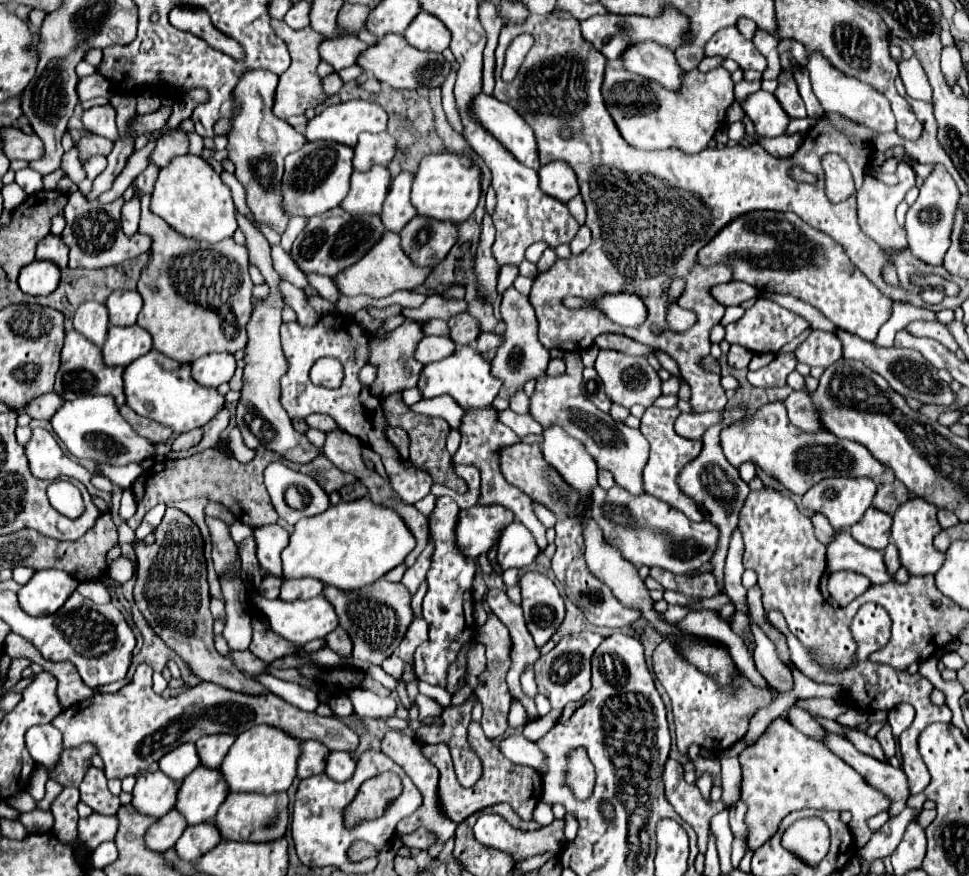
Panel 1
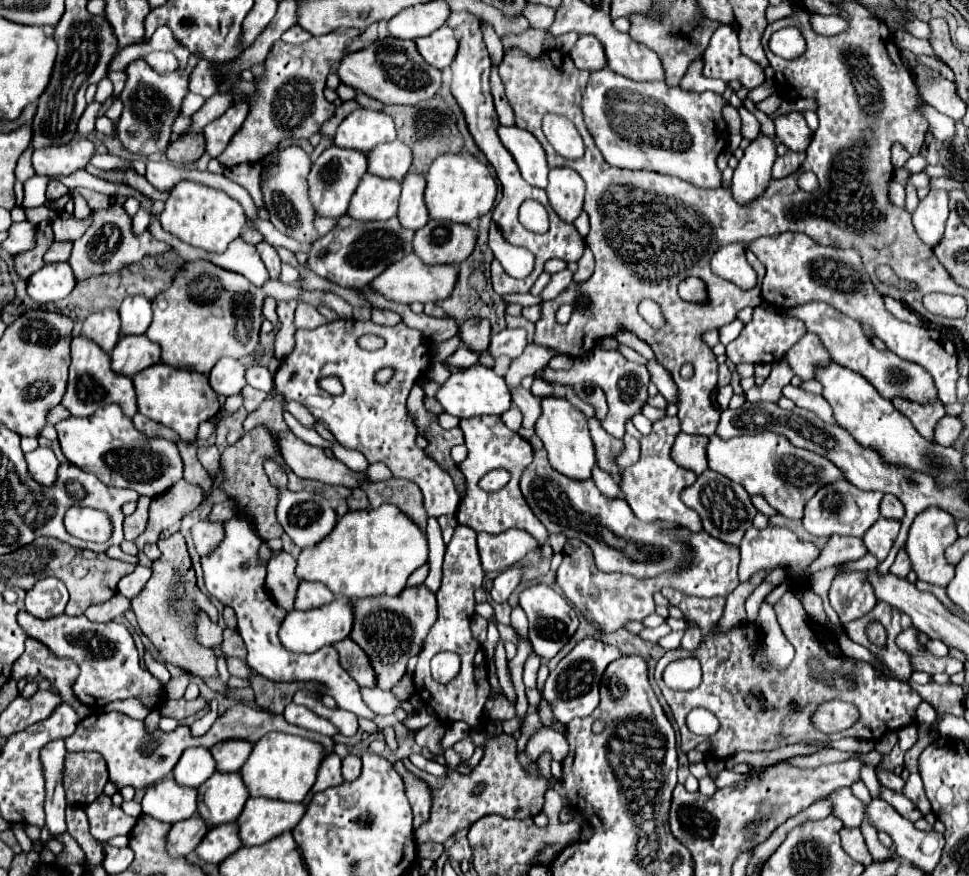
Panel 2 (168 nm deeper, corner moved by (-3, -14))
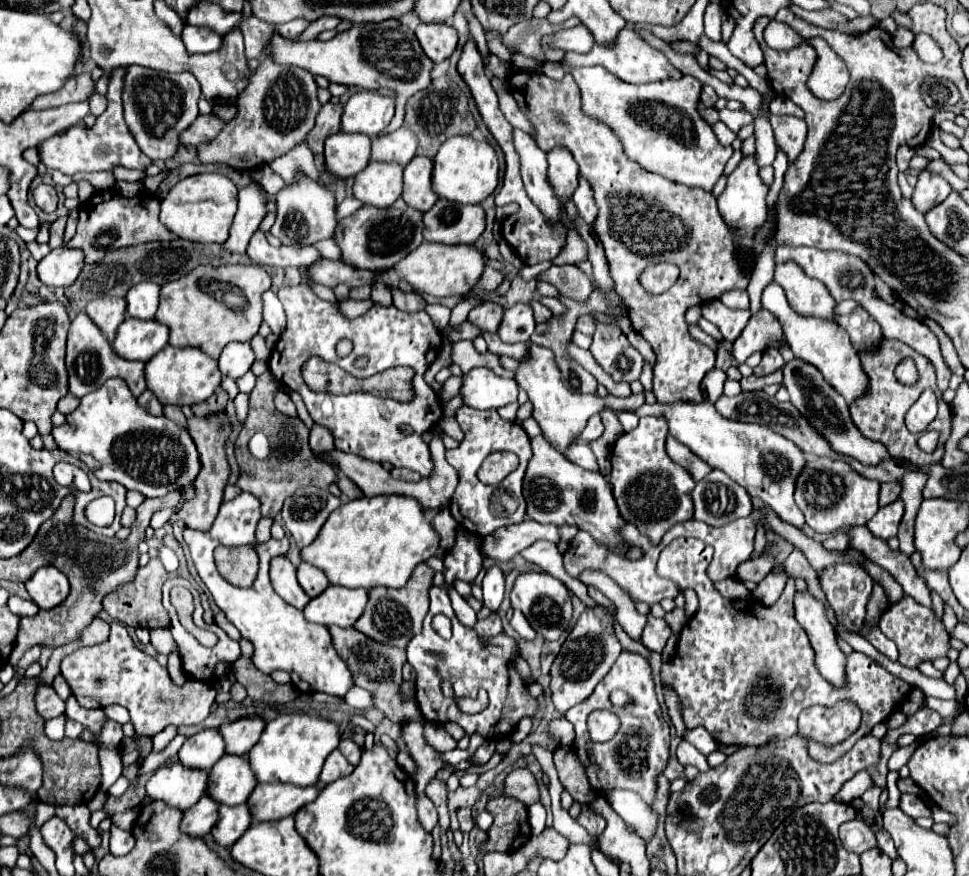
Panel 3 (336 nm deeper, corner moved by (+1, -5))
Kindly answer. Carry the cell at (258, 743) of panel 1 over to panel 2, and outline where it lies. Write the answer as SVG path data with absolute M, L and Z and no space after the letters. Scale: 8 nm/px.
M269 732L261 738L261 742L253 744L247 762L239 772L249 790L249 796L263 796L283 802L301 802L315 782L323 756L323 746L313 740L283 732Z

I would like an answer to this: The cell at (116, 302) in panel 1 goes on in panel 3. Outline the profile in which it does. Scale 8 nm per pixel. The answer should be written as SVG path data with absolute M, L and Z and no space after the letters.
M151 281L133 285L127 293L127 313L139 319L153 319L159 305L159 291L161 287Z

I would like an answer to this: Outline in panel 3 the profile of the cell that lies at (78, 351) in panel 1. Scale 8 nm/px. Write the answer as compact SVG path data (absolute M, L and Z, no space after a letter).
M79 313L71 321L71 329L69 329L69 337L67 337L67 371L69 371L69 391L73 395L77 395L79 399L83 395L99 389L111 377L125 379L135 397L139 397L147 389L145 363L119 357L113 351L111 343L101 333L101 329L97 329L97 325L93 325L93 321L89 321L87 313Z

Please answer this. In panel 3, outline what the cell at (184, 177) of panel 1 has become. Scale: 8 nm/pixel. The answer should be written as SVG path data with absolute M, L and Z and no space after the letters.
M217 173L193 175L179 181L161 203L161 223L187 241L223 243L237 213L237 187L231 179Z

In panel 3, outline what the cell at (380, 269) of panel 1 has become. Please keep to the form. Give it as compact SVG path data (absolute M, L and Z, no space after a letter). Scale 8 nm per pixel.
M423 241L419 249L409 253L409 257L405 257L393 267L393 271L397 271L399 277L407 279L413 289L435 297L467 295L481 279L483 269L485 269L485 259L481 251L477 251L473 245L441 245L431 241Z

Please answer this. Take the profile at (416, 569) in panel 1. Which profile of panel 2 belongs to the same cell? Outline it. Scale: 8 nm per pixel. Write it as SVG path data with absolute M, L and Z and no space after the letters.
M443 515L438 518L442 530L442 537L444 543L447 545L453 536L454 529L457 525L457 519L455 515Z

